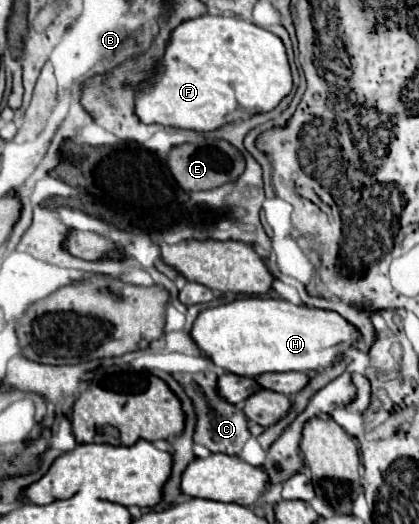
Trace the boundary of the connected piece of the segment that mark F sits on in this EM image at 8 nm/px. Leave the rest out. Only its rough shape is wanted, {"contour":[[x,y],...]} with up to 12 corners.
{"contour":[[235,16],[183,22],[143,82],[145,124],[211,132],[293,90],[285,44]]}

